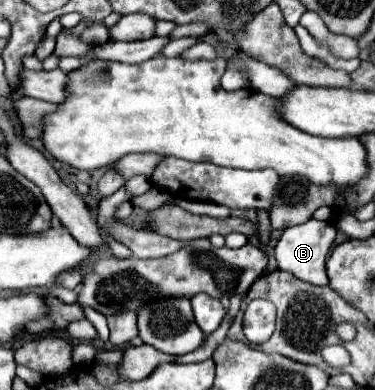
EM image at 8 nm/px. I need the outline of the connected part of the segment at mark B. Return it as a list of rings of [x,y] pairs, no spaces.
[[[309,219],[303,225],[287,229],[281,235],[281,239],[277,241],[277,245],[275,245],[275,257],[277,257],[279,269],[289,271],[295,277],[299,277],[303,281],[309,281],[313,285],[319,285],[319,287],[329,285],[327,273],[325,273],[325,259],[327,259],[329,247],[335,241],[335,235],[337,235],[337,227],[335,225],[325,223],[325,221],[315,221],[315,219]]]

